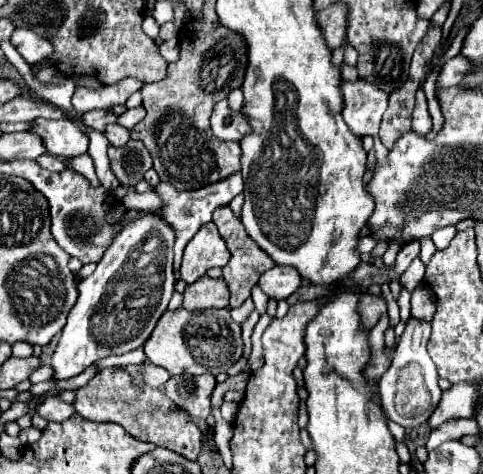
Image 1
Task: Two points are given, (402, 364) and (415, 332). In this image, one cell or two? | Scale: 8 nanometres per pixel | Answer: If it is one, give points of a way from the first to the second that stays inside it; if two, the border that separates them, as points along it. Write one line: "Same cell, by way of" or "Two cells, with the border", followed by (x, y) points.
Same cell, by way of (412, 354)

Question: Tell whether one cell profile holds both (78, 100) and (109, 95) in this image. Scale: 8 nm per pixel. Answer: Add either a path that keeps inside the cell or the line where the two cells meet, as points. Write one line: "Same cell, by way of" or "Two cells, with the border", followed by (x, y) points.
Same cell, by way of (97, 102)

